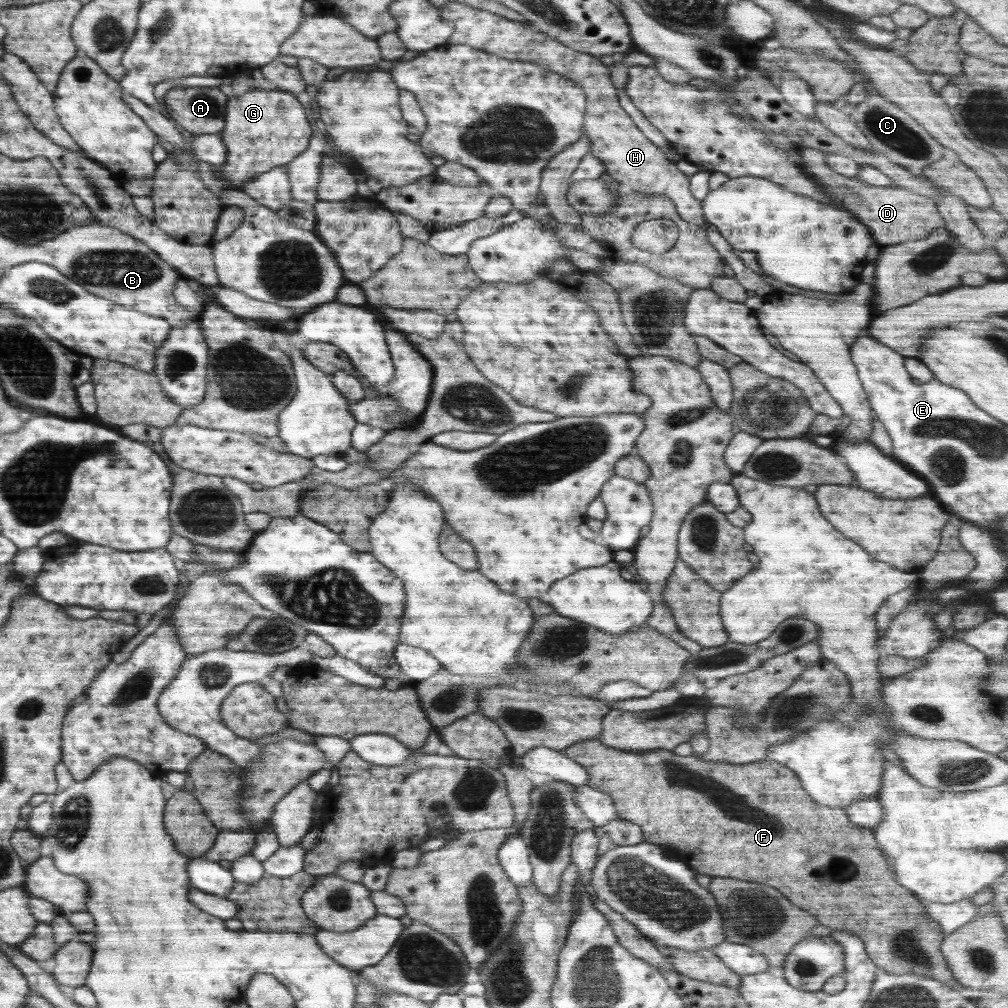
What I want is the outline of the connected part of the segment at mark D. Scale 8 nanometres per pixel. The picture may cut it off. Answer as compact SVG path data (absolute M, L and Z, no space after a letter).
M798 147L798 151L800 151L806 172L814 175L814 178L826 186L826 189L834 191L836 198L839 198L839 194L844 191L848 191L846 200L842 200L845 210L848 210L870 229L872 238L876 240L879 247L925 238L930 232L945 227L944 219L938 212L933 198L916 194L916 192L902 187L872 186L866 182L860 182L856 177L847 176L845 173L838 174L826 166L826 162L824 162L826 152L806 147Z

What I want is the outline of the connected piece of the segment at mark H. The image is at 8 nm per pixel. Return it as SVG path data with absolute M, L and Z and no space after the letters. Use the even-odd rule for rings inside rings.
M457 1L448 2L439 9L439 14L454 26L452 35L448 37L450 45L468 45L474 49L484 50L500 58L512 58L522 62L534 62L545 70L553 71L578 84L586 96L584 113L584 130L590 138L590 154L602 160L606 173L629 191L636 190L643 194L658 194L670 198L677 210L688 216L692 214L692 196L689 189L689 177L682 173L676 162L668 161L658 146L650 142L634 121L626 114L618 100L618 89L611 81L610 70L590 54L582 54L572 50L562 42L550 38L546 33L536 29L531 23L519 23L486 10L468 6ZM678 200L682 208L678 208Z

